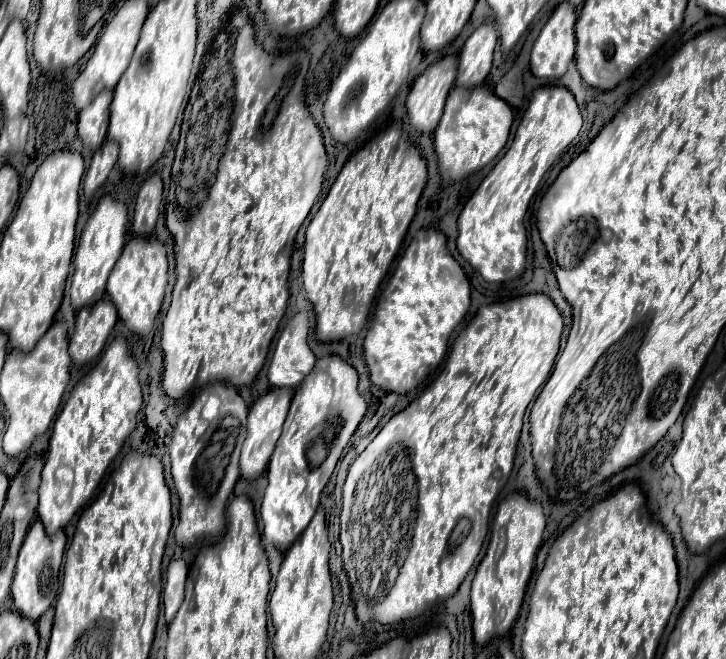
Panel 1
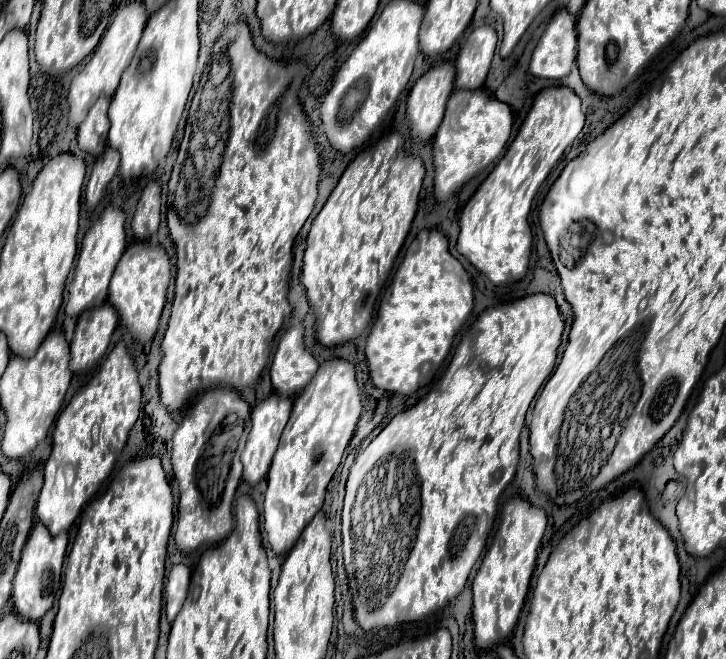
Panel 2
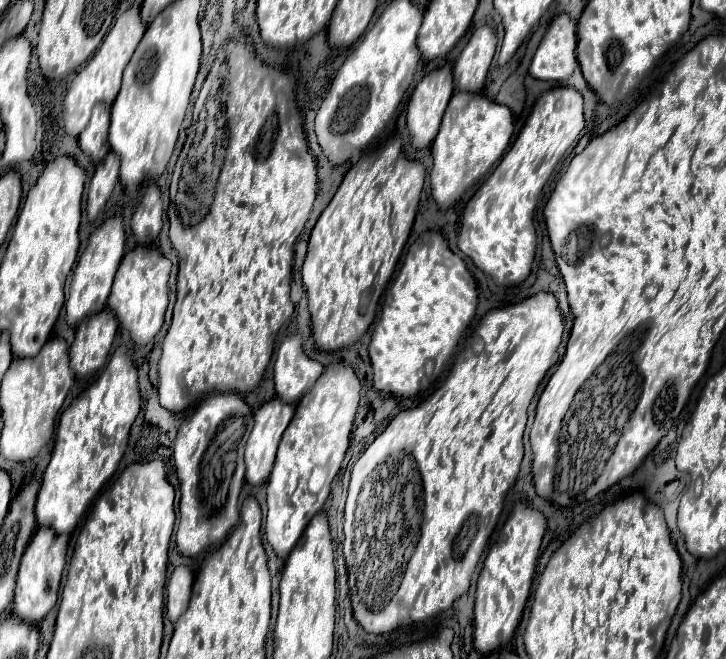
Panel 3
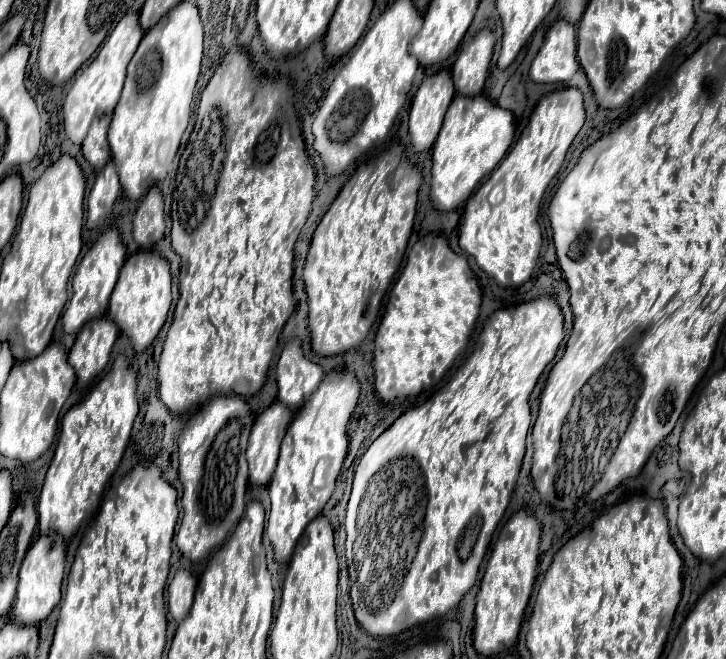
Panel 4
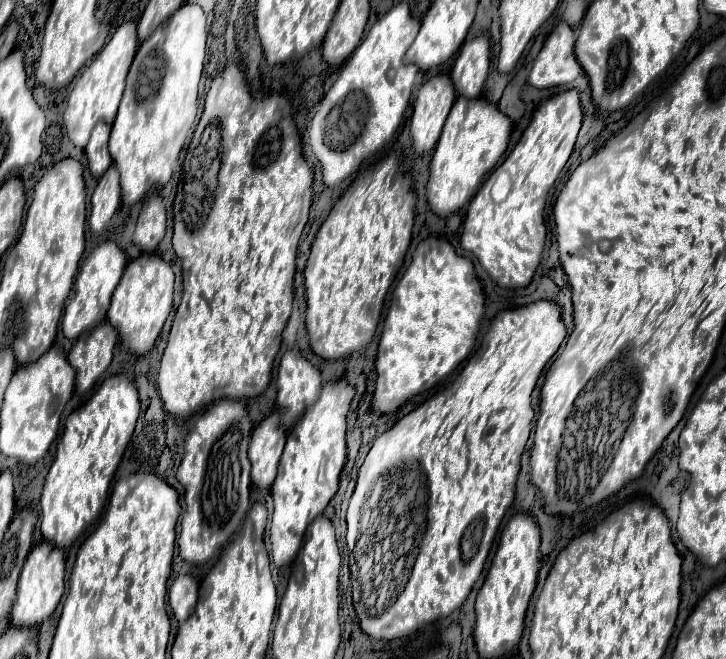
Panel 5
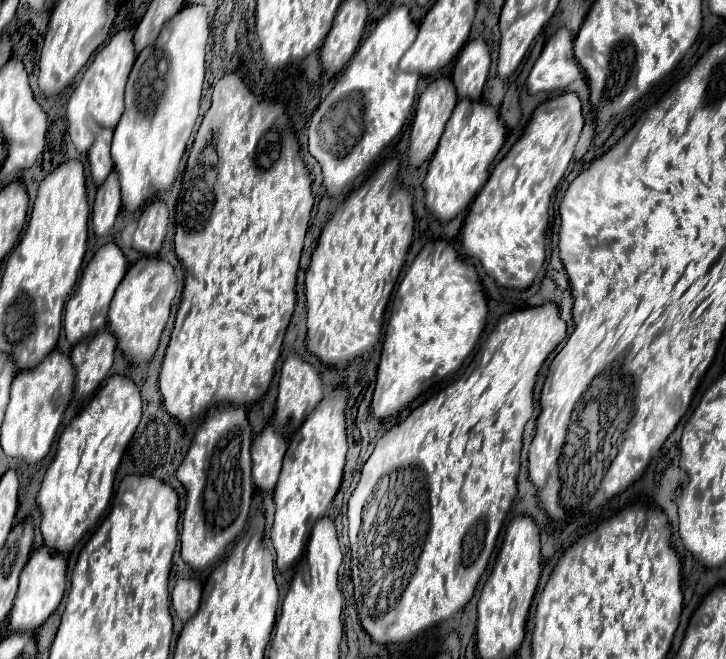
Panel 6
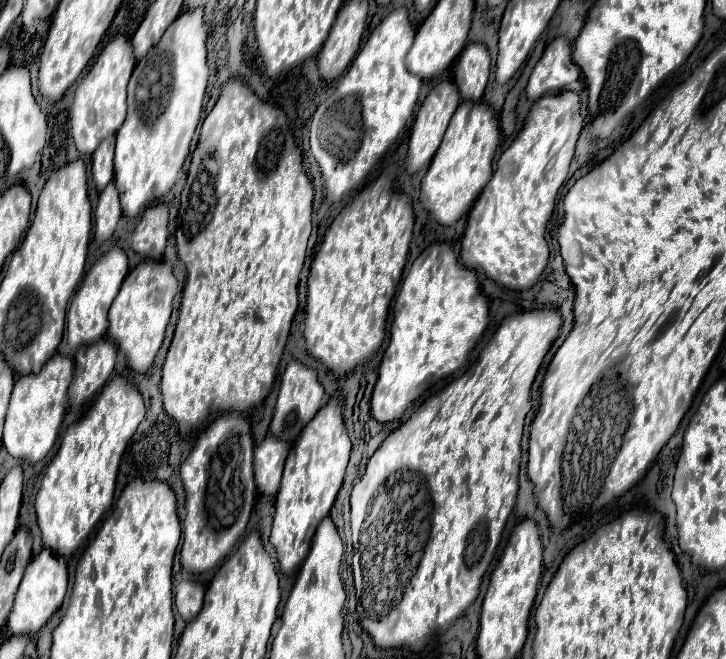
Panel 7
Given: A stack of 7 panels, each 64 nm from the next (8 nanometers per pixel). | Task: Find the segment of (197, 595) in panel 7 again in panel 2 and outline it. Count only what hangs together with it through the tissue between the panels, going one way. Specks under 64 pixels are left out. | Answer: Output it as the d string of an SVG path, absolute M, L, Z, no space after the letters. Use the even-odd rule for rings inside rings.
M184 564L172 566L166 588L164 588L164 598L166 598L166 618L168 622L174 622L176 614L180 612L186 594L188 594L188 582L190 582L190 568Z

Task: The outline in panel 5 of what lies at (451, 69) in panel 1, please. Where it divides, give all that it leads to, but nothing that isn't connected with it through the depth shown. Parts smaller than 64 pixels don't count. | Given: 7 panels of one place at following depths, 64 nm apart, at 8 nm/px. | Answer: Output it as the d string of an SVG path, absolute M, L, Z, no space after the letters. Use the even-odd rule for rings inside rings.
M438 74L422 84L414 100L414 112L410 118L412 148L416 154L434 150L454 98L456 92L452 80L446 74Z

